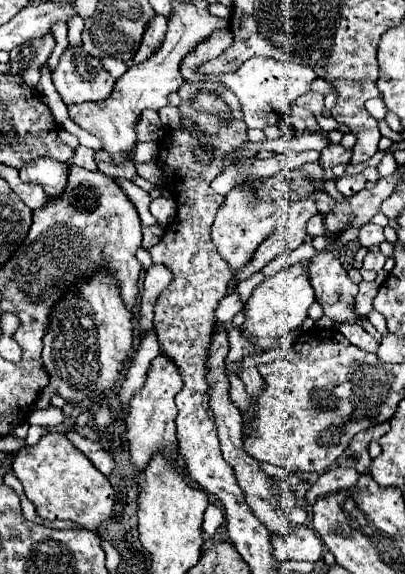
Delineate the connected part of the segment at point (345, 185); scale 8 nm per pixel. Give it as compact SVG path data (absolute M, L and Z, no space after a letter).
M356 174L356 176L344 176L344 178L338 178L336 180L336 188L344 194L344 196L352 196L356 194L358 190L362 190L366 184L366 178L362 174Z

